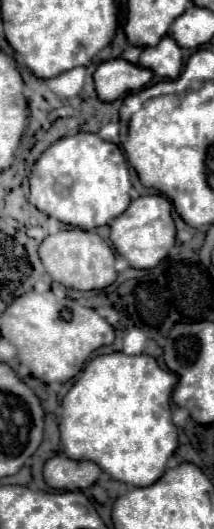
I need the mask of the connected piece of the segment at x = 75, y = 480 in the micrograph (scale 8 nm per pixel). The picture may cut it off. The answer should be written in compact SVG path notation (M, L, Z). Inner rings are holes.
M55 455L47 463L47 473L43 469L45 483L53 489L63 489L63 491L75 491L75 489L87 489L91 487L101 469L93 461L73 461L65 455Z

